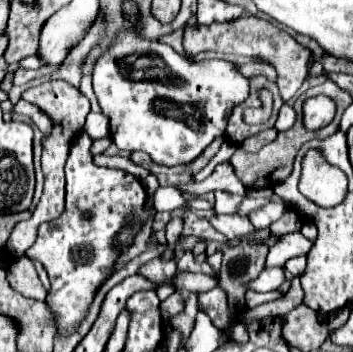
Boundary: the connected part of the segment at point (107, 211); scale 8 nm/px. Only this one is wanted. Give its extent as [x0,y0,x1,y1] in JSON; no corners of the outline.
[26,131,154,332]

